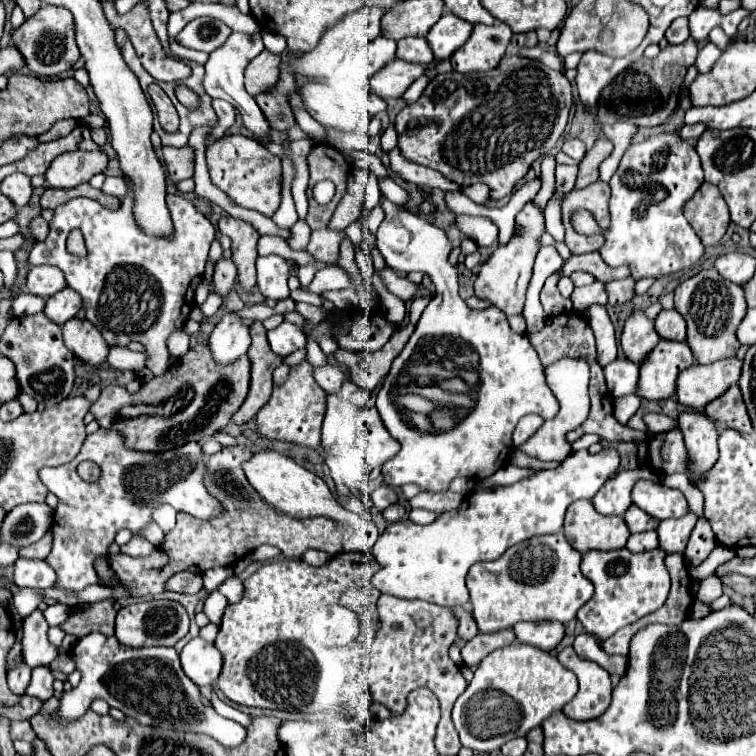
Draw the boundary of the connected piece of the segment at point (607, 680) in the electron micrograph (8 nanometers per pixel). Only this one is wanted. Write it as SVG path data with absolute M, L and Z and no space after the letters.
M567 645L563 651L559 651L557 659L563 667L573 671L579 679L579 691L577 695L563 707L563 713L571 719L595 719L599 717L611 703L611 677L603 667L597 663L591 663L589 659L581 659L573 645Z

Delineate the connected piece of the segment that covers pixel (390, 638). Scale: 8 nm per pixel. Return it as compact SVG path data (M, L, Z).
M391 595L379 597L377 613L381 627L369 653L371 667L367 671L367 685L371 689L373 701L389 707L393 715L399 715L405 709L409 691L417 687L429 687L441 703L441 725L435 737L435 747L439 755L457 755L461 743L451 721L451 709L457 697L465 691L467 683L459 665L449 659L447 649L457 639L459 619L449 607L439 607L427 601L405 601Z

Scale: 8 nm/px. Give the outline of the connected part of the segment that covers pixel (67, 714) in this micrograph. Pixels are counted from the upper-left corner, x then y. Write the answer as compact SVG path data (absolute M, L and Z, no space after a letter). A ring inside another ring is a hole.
M89 633L89 635L81 637L81 639L77 639L77 643L75 643L75 647L71 651L71 657L73 657L77 669L81 671L81 683L75 689L63 693L57 711L51 713L51 719L55 723L73 723L73 721L81 719L87 713L87 709L91 709L91 703L95 699L103 699L111 707L121 709L127 717L133 717L143 725L171 727L173 731L205 733L205 735L213 737L215 741L219 741L223 747L239 747L243 743L243 739L247 737L247 729L243 725L239 725L237 721L221 717L213 709L213 705L203 703L203 695L201 695L199 687L181 669L179 653L177 653L175 647L139 647L139 649L131 649L127 645L121 645L115 637Z

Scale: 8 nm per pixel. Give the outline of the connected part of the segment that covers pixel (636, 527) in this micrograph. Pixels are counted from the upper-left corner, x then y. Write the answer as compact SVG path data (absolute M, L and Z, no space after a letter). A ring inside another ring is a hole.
M631 505L625 513L625 523L629 527L631 533L643 533L643 531L653 531L657 529L659 521L653 519L651 515L647 515L645 511L641 511L637 505Z

